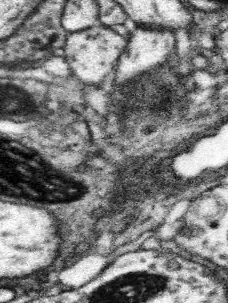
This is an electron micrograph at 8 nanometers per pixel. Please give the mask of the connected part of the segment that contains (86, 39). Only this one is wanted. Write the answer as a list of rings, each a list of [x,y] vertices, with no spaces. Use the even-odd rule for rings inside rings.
[[[94,25],[82,31],[68,31],[62,47],[64,58],[71,70],[71,75],[85,84],[98,85],[102,81],[109,80],[112,76],[114,63],[127,49],[127,41],[124,37],[105,25]]]

